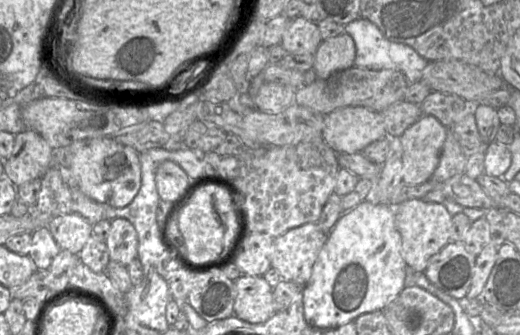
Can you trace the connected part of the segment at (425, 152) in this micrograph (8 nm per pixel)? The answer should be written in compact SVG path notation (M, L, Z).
M422 115L398 138L402 146L403 183L419 185L429 181L437 168L448 133L436 117Z

